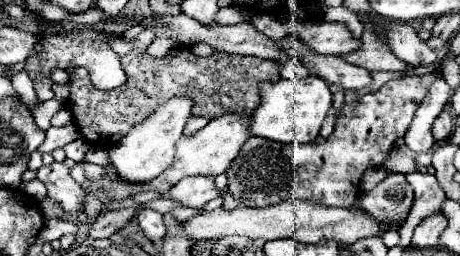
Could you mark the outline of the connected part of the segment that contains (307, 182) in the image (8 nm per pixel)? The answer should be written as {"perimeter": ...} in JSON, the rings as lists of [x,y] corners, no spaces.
{"perimeter":[[[423,74],[423,76],[409,76],[409,78],[395,78],[389,80],[381,90],[365,96],[357,96],[357,92],[345,90],[345,102],[339,116],[333,134],[323,144],[305,144],[305,146],[285,146],[281,142],[273,142],[267,138],[251,136],[245,144],[239,156],[233,160],[231,168],[227,170],[227,190],[233,194],[233,198],[239,198],[239,202],[247,206],[273,206],[279,204],[285,198],[301,198],[301,200],[313,200],[325,206],[343,206],[349,208],[359,192],[361,192],[361,176],[367,168],[381,166],[387,154],[391,152],[397,138],[401,138],[411,124],[411,118],[415,110],[419,108],[419,102],[427,96],[427,90],[431,88],[431,82],[435,80],[435,74]]]}

